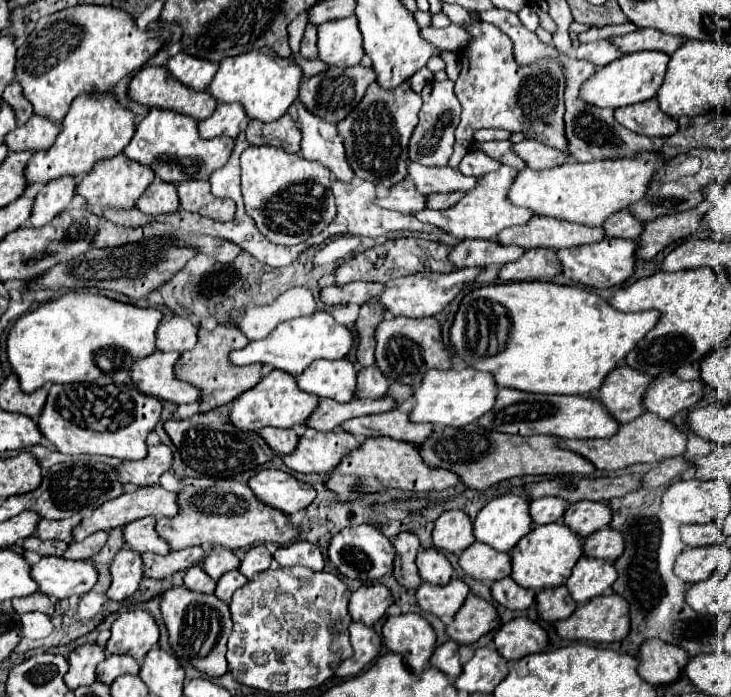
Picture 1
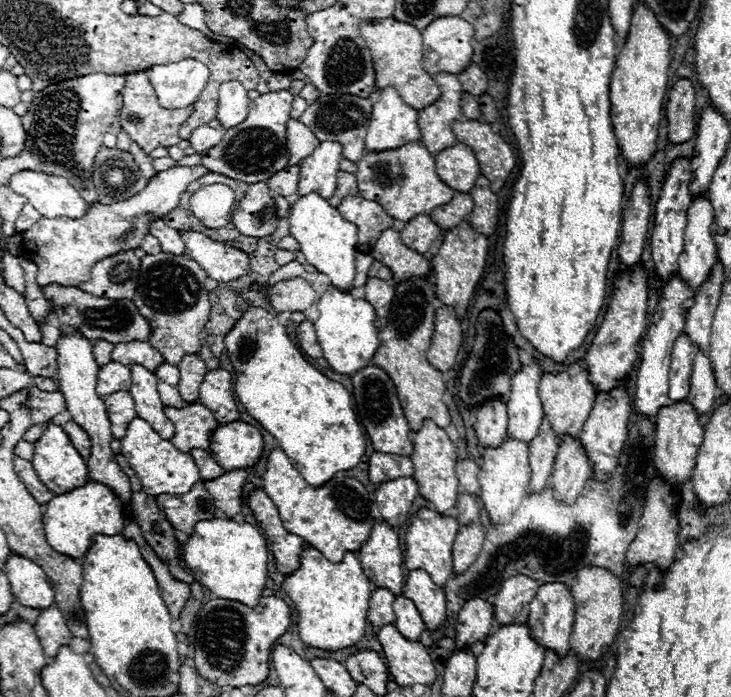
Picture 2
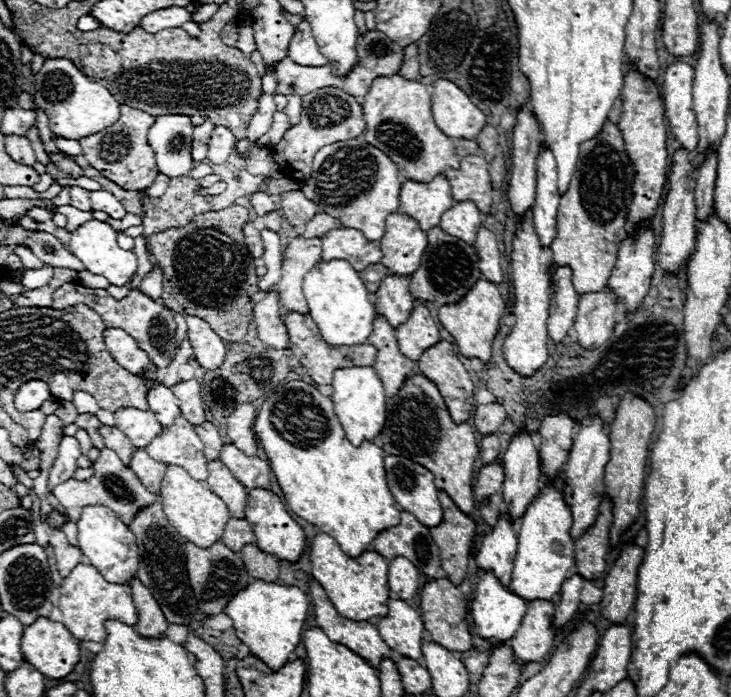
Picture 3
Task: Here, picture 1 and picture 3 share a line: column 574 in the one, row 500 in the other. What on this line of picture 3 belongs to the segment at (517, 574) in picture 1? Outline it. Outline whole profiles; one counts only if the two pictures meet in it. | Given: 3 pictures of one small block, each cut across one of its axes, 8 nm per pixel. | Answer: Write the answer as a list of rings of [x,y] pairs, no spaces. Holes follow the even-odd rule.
[[[546,484],[540,494],[532,500],[530,508],[518,526],[518,552],[512,570],[510,592],[524,596],[526,602],[532,600],[554,600],[560,592],[564,580],[574,572],[574,542],[570,538],[572,514],[566,506],[558,486]]]

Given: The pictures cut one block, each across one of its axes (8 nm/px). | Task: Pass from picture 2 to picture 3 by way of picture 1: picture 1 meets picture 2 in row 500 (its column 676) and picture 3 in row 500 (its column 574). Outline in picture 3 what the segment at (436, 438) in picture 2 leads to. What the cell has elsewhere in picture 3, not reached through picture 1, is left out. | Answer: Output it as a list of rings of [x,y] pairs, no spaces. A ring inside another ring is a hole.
[[[438,492],[438,500],[442,504],[444,516],[442,524],[430,528],[430,532],[440,548],[442,568],[446,570],[452,584],[458,586],[466,576],[476,524],[458,506],[454,506],[454,500],[446,492]]]

